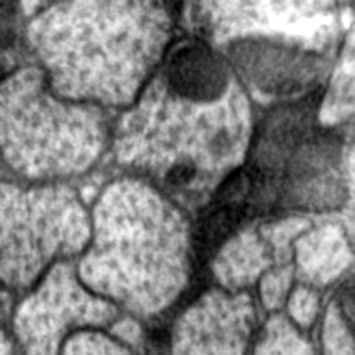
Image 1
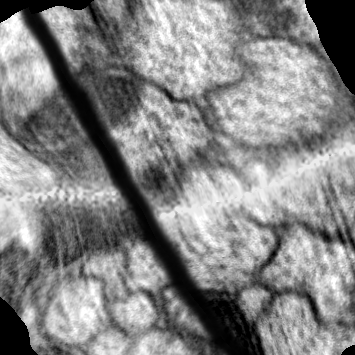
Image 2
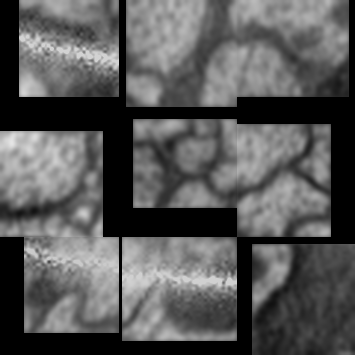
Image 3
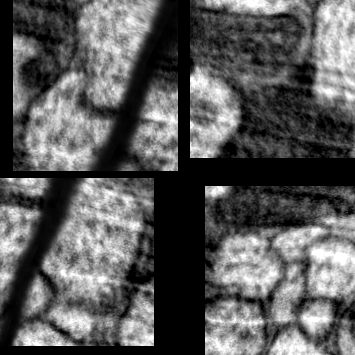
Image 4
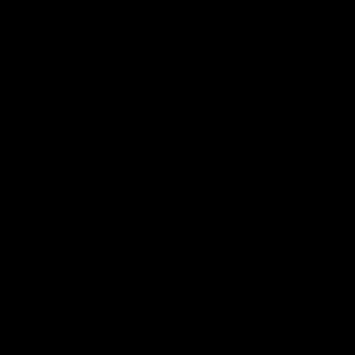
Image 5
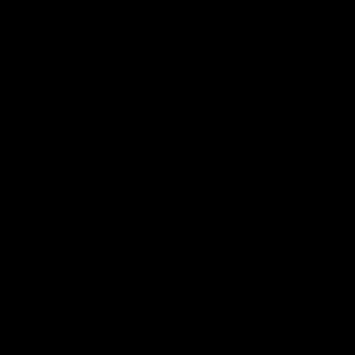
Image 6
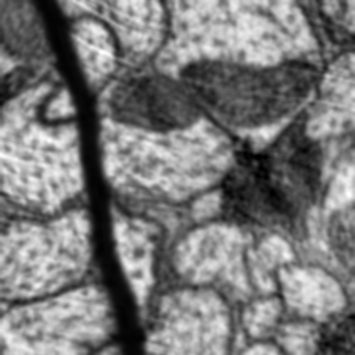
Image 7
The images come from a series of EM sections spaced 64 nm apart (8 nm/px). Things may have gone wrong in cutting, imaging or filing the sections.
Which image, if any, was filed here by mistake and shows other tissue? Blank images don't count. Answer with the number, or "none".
none

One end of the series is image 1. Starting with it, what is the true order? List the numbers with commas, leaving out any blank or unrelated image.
1, 2, 3, 4, 7

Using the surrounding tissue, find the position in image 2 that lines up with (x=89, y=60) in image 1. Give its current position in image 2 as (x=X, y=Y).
(x=194, y=56)

